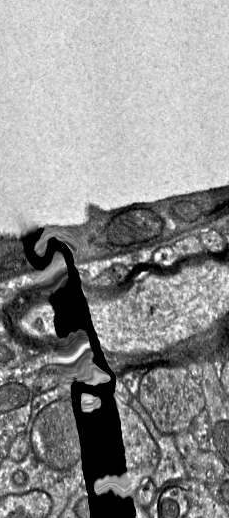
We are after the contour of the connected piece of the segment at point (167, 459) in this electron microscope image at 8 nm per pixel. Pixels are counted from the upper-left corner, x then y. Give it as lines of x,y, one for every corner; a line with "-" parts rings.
133,396
132,405
160,450
159,463
152,474
152,480
157,489
170,481
185,480
189,478
184,458
177,449
175,436
161,433
154,425
153,420
145,408
140,404
138,398

